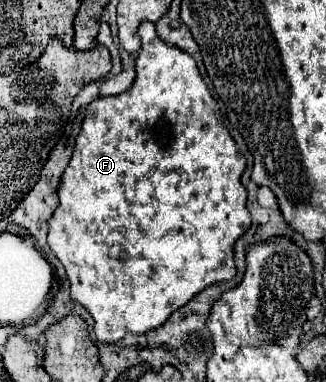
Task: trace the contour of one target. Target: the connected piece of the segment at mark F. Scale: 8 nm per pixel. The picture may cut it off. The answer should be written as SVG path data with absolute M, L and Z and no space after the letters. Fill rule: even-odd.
M143 23L139 27L139 39L143 41L141 51L137 53L137 79L125 93L117 97L99 97L87 107L87 115L83 119L81 133L77 135L77 145L71 157L69 167L63 173L61 185L59 185L59 207L49 219L49 247L57 255L57 259L65 265L69 283L71 283L71 299L81 303L91 317L95 319L95 335L101 343L117 343L127 333L145 333L151 329L157 329L163 325L169 315L187 305L197 293L201 293L205 287L229 281L235 277L235 263L233 263L233 245L235 241L251 227L251 215L245 207L247 203L247 191L241 185L241 175L245 171L245 157L237 149L231 133L225 129L221 111L217 107L217 101L211 97L197 65L191 55L181 51L179 47L171 47L159 39L155 33L153 23ZM159 129L167 129L169 133L159 133Z

